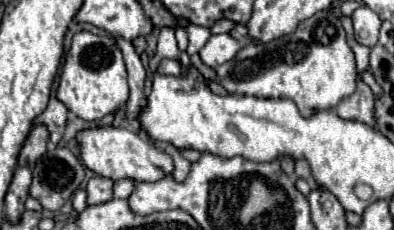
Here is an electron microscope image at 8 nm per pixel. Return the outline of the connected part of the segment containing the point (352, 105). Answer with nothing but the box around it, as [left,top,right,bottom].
[336,78,376,126]

